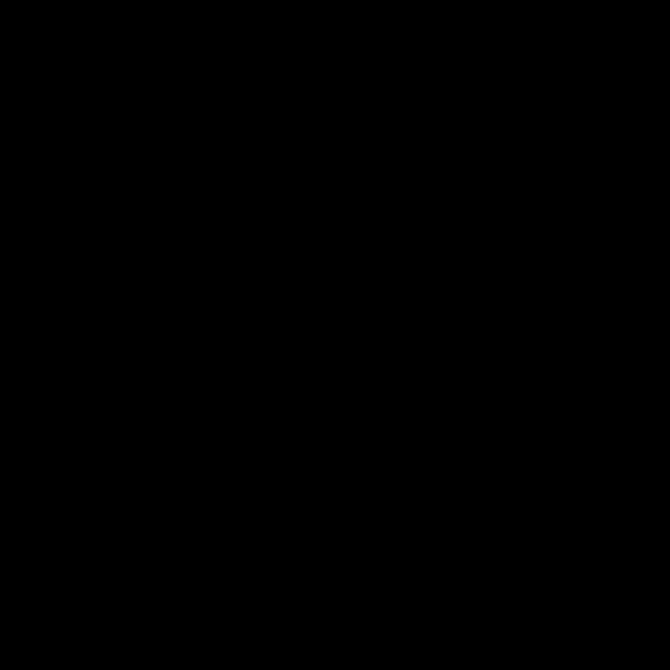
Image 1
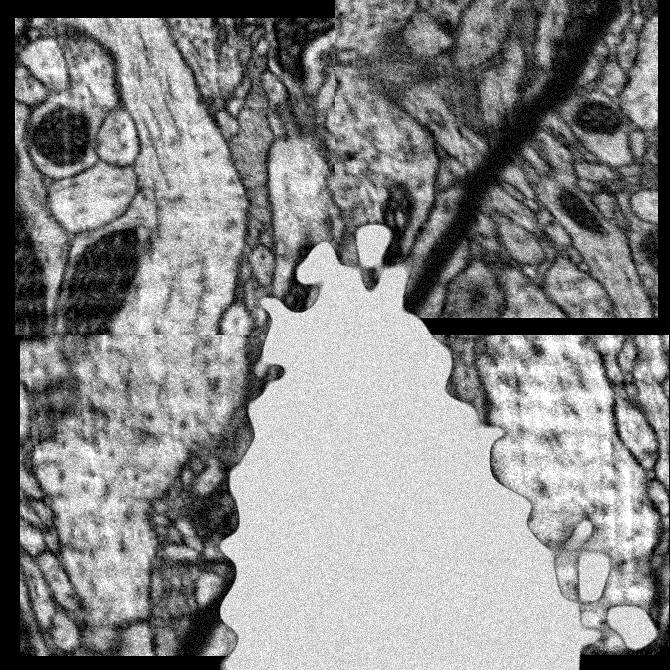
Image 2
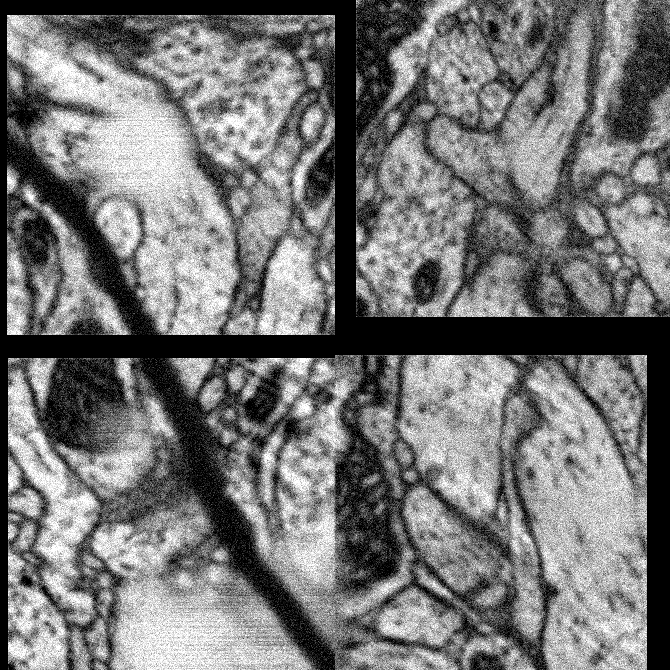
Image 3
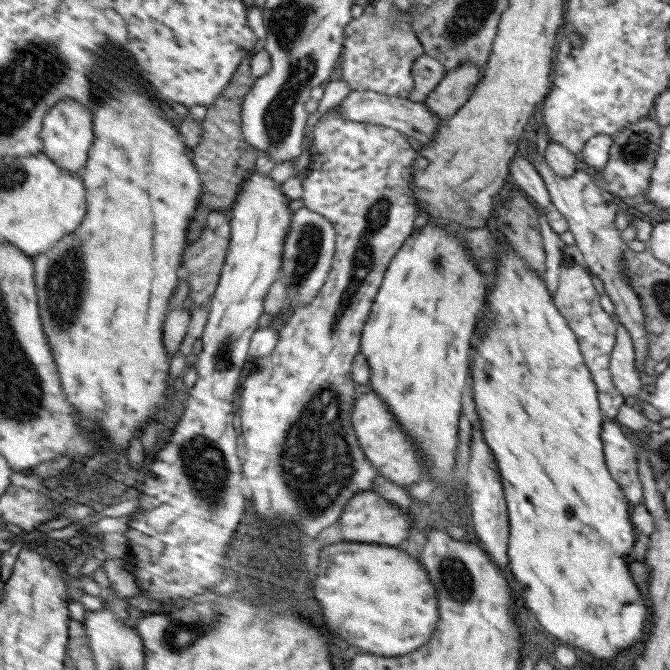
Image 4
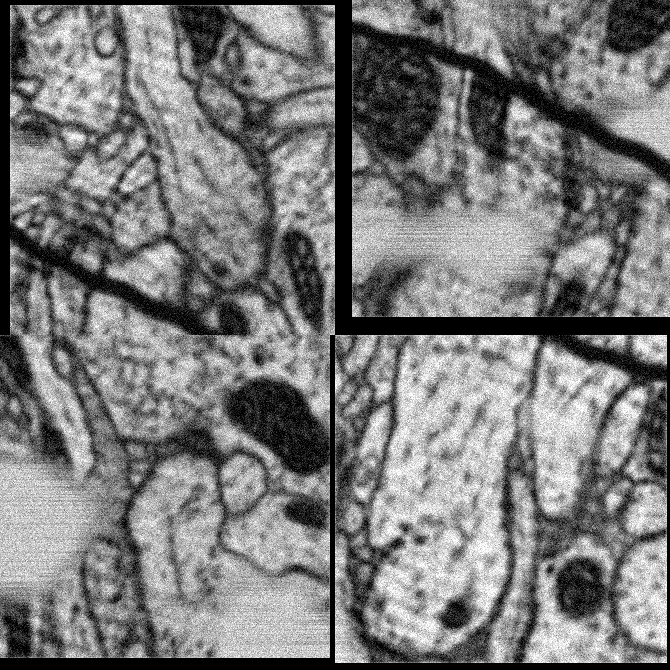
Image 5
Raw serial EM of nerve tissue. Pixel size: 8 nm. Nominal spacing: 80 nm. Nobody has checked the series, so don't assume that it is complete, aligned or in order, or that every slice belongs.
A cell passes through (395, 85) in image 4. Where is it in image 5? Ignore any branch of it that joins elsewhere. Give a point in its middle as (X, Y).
(268, 75)

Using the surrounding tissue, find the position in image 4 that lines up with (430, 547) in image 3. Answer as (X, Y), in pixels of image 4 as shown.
(384, 452)

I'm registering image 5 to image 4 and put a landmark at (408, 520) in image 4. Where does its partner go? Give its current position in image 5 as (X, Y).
(610, 516)

